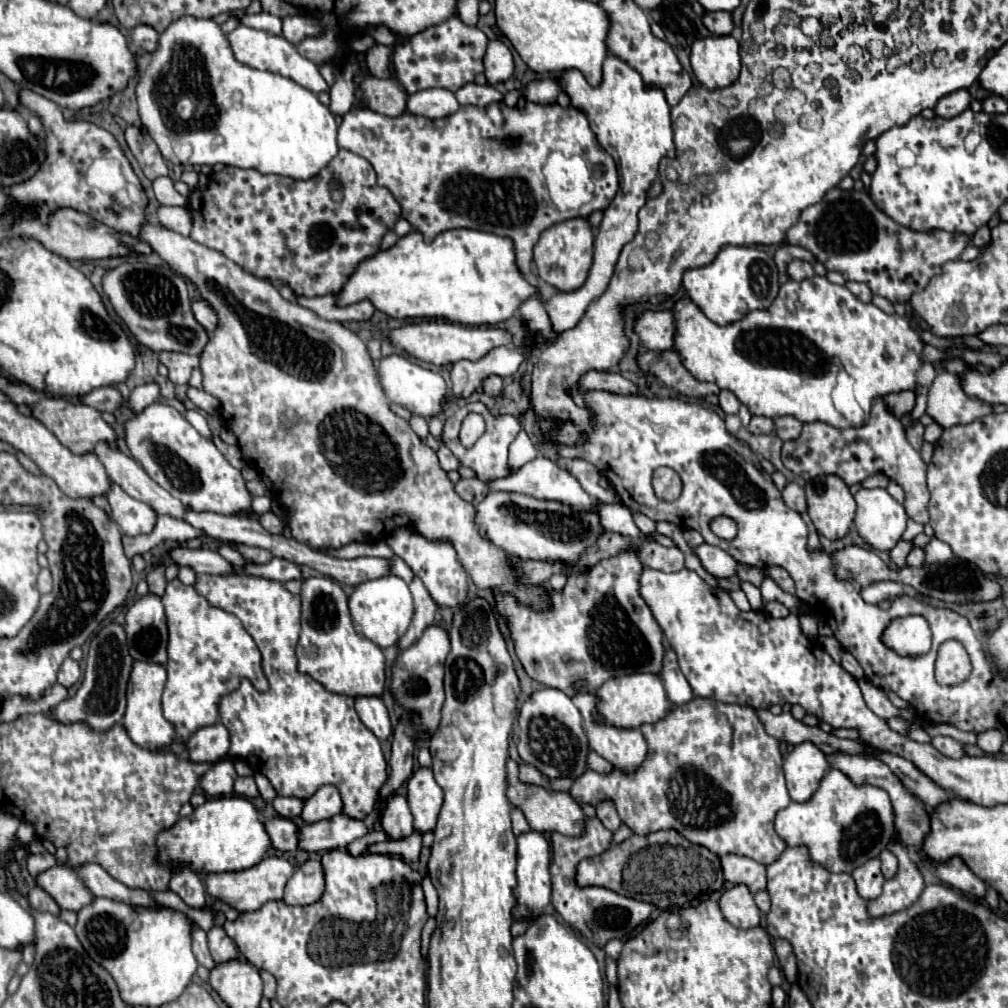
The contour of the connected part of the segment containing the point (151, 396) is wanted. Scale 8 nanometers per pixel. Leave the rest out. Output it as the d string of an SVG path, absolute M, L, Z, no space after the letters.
M156 383L139 385L134 388L128 398L128 407L135 412L142 411L146 406L149 406L160 395L159 385Z

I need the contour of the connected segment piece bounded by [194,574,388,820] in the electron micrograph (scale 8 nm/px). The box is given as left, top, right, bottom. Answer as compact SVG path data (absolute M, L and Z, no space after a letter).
M198 574L198 576L196 576L194 588L196 588L202 596L206 596L208 602L210 602L212 606L218 606L218 608L222 608L222 610L234 614L236 618L240 618L240 622L244 624L246 632L256 640L256 644L258 644L258 648L260 648L260 652L262 652L262 670L264 670L264 674L266 674L266 678L268 678L268 682L270 682L270 688L268 688L266 692L258 692L258 690L252 686L250 680L242 680L242 684L240 684L238 690L234 690L232 694L228 694L228 696L224 696L224 698L220 700L220 722L222 722L222 724L228 728L228 732L230 732L230 754L236 756L236 758L240 758L240 760L244 760L250 768L254 768L254 770L258 768L258 772L264 774L264 776L270 780L270 784L274 786L274 790L276 790L280 796L296 796L296 798L308 800L320 786L324 786L324 784L334 784L334 786L340 790L340 794L342 794L344 814L348 814L350 818L360 818L360 820L364 820L364 818L374 810L374 806L376 806L378 790L382 788L382 784L384 784L386 778L388 778L388 772L386 772L388 764L386 764L386 760L384 760L384 754L382 754L382 748L380 748L380 740L378 740L378 738L362 724L362 720L358 718L358 714L356 714L356 710L354 710L354 698L352 698L352 696L344 696L344 694L332 694L332 692L328 692L322 684L318 684L314 678L310 678L308 674L298 672L296 642L298 642L298 636L300 636L300 596L288 592L280 582L270 582L270 580L254 578L254 576L236 576L236 574L230 574L230 576Z

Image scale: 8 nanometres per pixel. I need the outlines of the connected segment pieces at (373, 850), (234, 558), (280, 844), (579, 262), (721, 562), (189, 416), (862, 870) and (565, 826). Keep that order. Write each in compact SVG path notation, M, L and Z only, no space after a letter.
M416 830L408 838L402 840L390 840L390 842L380 842L380 844L370 844L368 852L370 854L384 854L384 852L394 852L402 856L404 860L418 860L422 848L422 834Z
M222 544L222 546L218 548L218 552L220 552L228 562L232 562L232 564L246 564L246 560L242 558L242 554L236 552L236 550L232 550L228 544Z
M286 818L266 820L266 830L270 834L272 846L278 852L294 852L298 850L298 824Z
M572 218L558 222L540 234L538 244L534 246L534 262L538 266L538 274L544 282L556 286L562 292L578 290L592 266L594 252L594 232L586 218Z
M700 544L694 548L694 552L700 558L706 572L712 574L714 578L734 578L736 576L736 568L740 564L726 550L718 546L710 546L710 544Z
M188 409L186 411L186 419L192 426L196 427L196 430L202 434L202 436L212 439L212 433L206 418L193 409Z
M872 858L872 860L864 862L864 866L858 866L852 872L852 876L856 880L856 886L858 886L858 892L860 892L862 898L874 900L874 898L880 896L884 876L880 872L880 860L878 858Z
M508 760L508 798L514 806L522 808L532 830L540 830L548 834L560 832L564 836L580 836L586 830L586 814L582 806L568 792L554 792L554 790L522 784L518 778L518 764L514 760Z

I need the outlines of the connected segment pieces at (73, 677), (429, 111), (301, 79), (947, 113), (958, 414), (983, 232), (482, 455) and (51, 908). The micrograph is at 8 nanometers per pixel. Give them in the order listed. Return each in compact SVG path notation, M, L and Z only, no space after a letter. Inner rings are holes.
M66 658L66 660L62 662L62 666L60 666L58 682L60 682L62 686L70 688L74 682L78 682L78 678L80 678L80 666L78 666L78 662L72 660L72 658Z
M444 88L420 90L408 98L408 112L426 118L446 118L460 108L456 96Z
M238 26L234 32L228 34L228 40L232 44L232 50L236 54L236 58L256 70L270 70L270 72L276 72L276 74L282 74L286 78L292 78L296 80L300 86L312 90L312 92L326 92L328 90L328 84L324 82L322 74L316 72L318 66L314 62L310 62L308 58L302 58L294 44L290 44L284 36L272 36L268 32L262 32L262 30L256 30L256 28L248 28L248 26Z
M956 90L956 92L944 96L938 102L936 108L934 108L934 112L936 112L936 116L942 116L942 118L954 118L956 114L964 112L970 106L970 100L972 98L970 98L968 90Z
M952 372L936 374L928 394L926 414L930 414L940 426L950 428L958 424L968 424L992 412L994 412L992 404L982 402L980 398L968 396L962 390L960 374L952 374Z
M984 225L973 235L972 244L979 248L983 248L990 242L990 240L990 228L987 225Z
M472 402L472 404L464 404L462 408L454 410L454 412L444 420L442 442L452 450L452 454L462 462L462 466L472 468L472 470L478 474L478 478L480 478L482 482L486 482L486 480L490 480L490 478L502 478L502 476L508 476L508 474L510 474L510 470L508 470L508 446L510 446L510 442L516 438L518 432L520 432L520 424L518 424L516 418L512 418L512 416L492 416L482 402ZM470 412L476 412L476 414L480 414L480 416L484 418L484 422L486 422L486 432L480 436L480 440L478 440L472 448L466 450L466 448L460 444L458 432L460 432L462 420L464 420Z
M34 886L34 888L30 890L28 900L30 900L30 906L32 906L34 910L50 912L50 914L54 914L54 916L60 914L60 906L58 906L58 904L54 902L54 898L52 898L48 892L44 892L40 886Z

